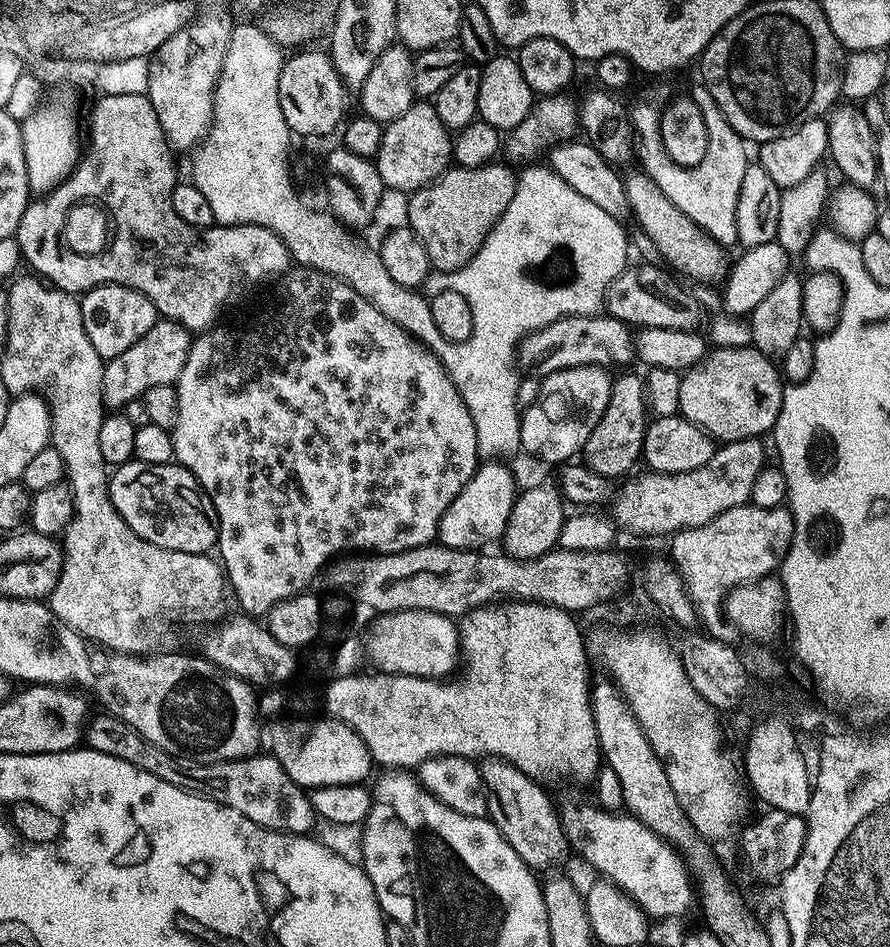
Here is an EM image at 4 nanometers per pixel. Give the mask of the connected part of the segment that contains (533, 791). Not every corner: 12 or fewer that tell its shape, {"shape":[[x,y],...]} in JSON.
{"shape":[[488,758],[490,816],[525,866],[562,867],[570,845],[545,789]]}

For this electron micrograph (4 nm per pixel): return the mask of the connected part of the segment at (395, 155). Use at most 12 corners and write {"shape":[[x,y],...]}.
{"shape":[[435,103],[386,125],[374,163],[411,194],[448,171],[450,129]]}

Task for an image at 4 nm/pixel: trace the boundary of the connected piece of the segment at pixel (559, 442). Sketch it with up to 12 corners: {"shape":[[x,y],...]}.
{"shape":[[603,367],[543,377],[521,449],[556,465],[583,449],[612,400]]}

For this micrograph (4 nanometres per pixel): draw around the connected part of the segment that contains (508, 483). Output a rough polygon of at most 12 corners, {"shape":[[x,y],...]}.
{"shape":[[501,463],[477,467],[440,519],[439,543],[499,541],[518,487]]}

